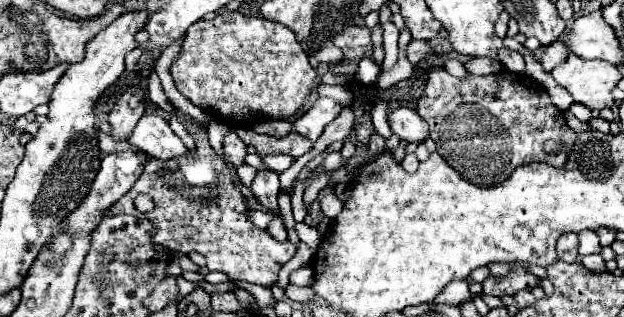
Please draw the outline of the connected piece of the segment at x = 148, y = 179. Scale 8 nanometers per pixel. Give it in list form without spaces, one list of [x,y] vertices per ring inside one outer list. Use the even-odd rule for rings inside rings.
[[[195,123],[185,127],[195,139],[195,151],[169,161],[147,157],[141,177],[111,207],[111,213],[147,217],[157,227],[155,243],[165,245],[175,253],[201,253],[207,259],[209,271],[221,271],[233,281],[247,281],[263,287],[275,285],[279,269],[295,255],[295,245],[291,241],[281,243],[271,237],[267,229],[259,229],[251,223],[251,207],[235,185],[227,163],[209,145],[207,131]],[[137,195],[151,195],[155,203],[153,211],[139,213],[135,207]]]

